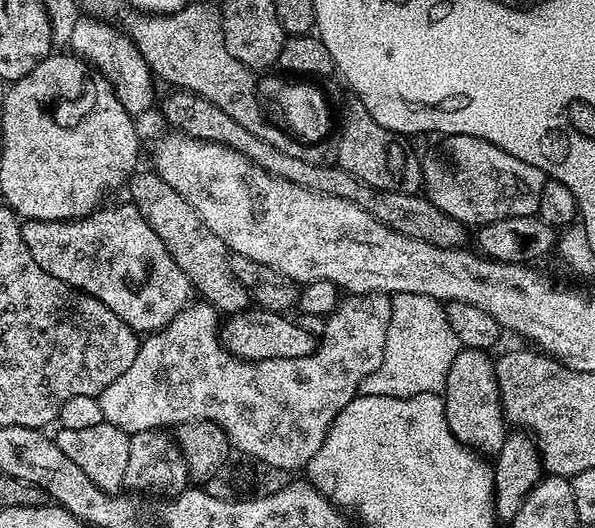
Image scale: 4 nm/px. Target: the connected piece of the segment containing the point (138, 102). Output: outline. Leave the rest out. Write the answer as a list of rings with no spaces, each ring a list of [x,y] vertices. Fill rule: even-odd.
[[[78,18],[75,30],[71,30],[67,48],[72,55],[84,60],[105,77],[107,83],[113,87],[113,93],[119,98],[123,110],[127,110],[130,116],[137,117],[148,108],[154,107],[155,77],[149,71],[143,54],[139,54],[139,50],[129,41],[120,27],[92,18]]]

